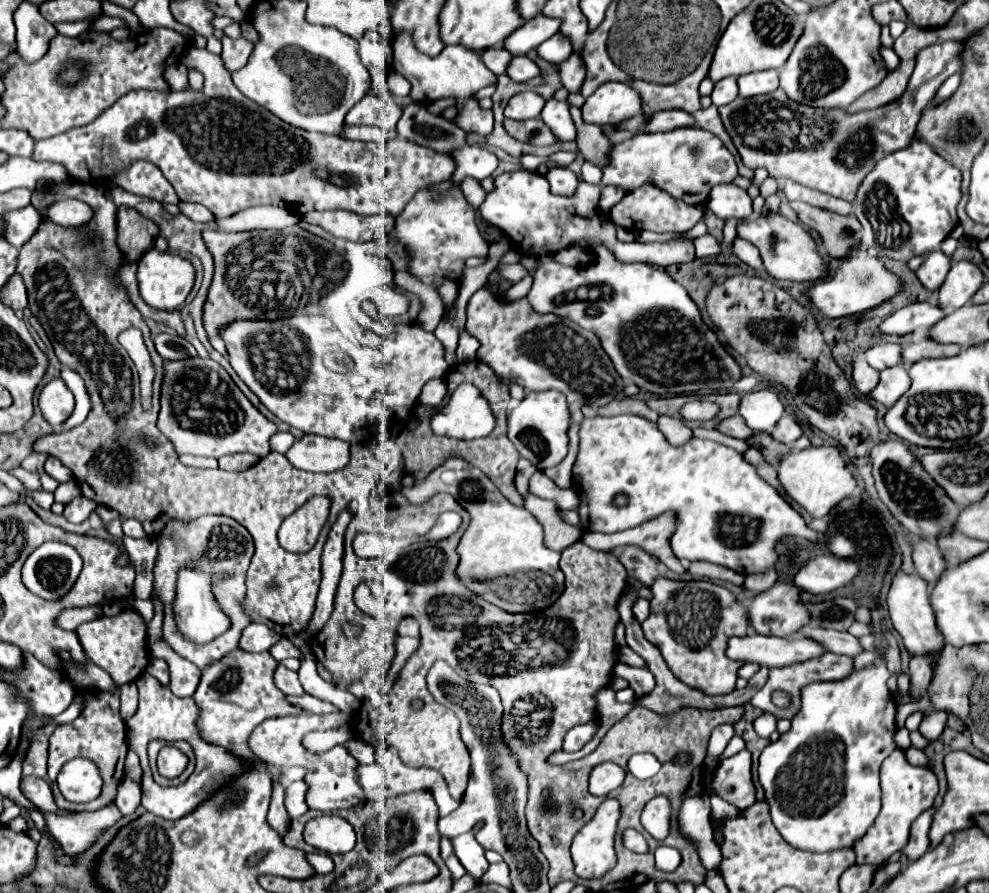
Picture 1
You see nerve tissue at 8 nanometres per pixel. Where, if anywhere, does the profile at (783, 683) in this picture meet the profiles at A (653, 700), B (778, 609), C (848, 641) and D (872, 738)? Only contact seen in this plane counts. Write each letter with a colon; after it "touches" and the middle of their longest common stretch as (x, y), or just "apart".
A: touches (764, 682)
B: apart
C: touches (839, 654)
D: touches (814, 682)

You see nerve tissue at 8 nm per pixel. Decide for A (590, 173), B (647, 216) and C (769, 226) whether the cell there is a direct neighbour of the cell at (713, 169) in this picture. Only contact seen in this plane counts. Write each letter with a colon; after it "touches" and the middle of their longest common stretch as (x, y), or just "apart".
A: touches (601, 177)
B: touches (667, 192)
C: apart

